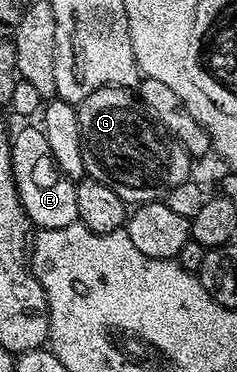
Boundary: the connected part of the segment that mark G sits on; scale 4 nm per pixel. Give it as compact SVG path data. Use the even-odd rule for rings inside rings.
M103 86L78 103L78 124L82 136L82 160L87 177L106 184L125 204L161 201L169 192L190 178L193 159L175 137L169 136L146 113L139 97L126 86Z

